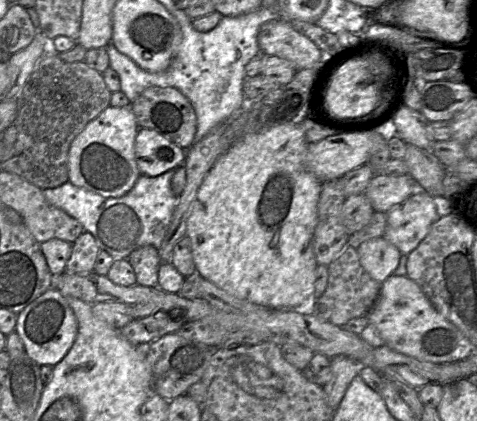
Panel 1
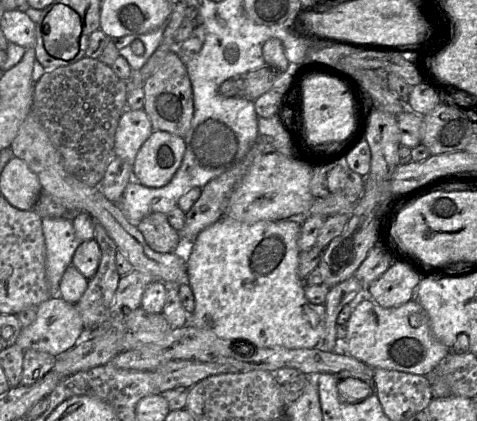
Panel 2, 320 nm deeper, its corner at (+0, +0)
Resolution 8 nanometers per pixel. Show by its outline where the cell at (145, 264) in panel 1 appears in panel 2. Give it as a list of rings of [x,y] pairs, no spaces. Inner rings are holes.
[[[153,213],[139,223],[137,228],[145,242],[155,252],[165,254],[181,250],[181,234],[171,227],[164,213]]]

